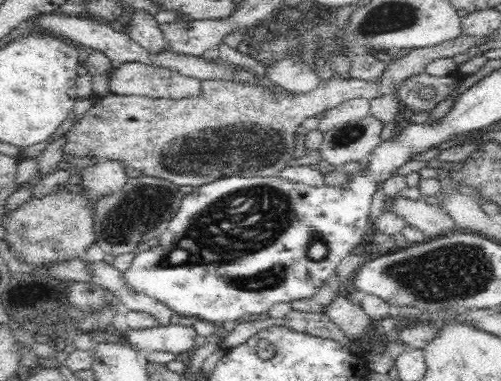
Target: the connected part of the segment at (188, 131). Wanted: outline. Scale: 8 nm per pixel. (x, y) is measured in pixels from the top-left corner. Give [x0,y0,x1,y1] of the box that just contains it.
[64,35,481,187]

